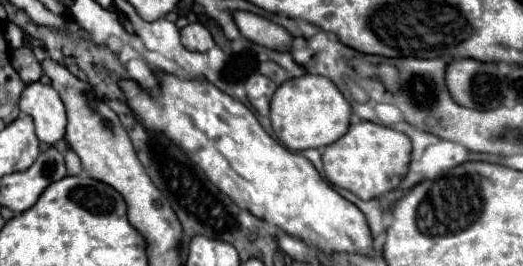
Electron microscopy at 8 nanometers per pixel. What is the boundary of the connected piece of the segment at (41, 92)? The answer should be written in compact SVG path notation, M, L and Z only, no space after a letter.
M31 83L21 93L19 107L35 123L35 135L45 145L55 145L65 137L65 107L51 85Z

